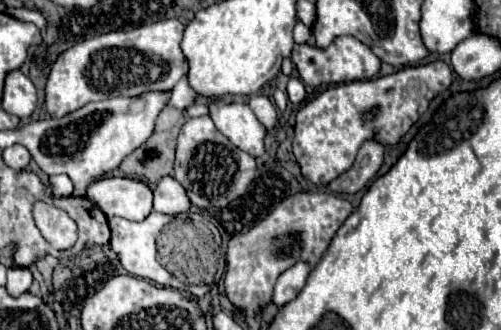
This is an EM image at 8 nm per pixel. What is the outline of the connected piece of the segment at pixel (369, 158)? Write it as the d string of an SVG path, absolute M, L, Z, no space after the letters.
M367 140L353 162L353 166L331 182L331 190L339 194L355 194L377 174L383 164L385 146L379 140Z

